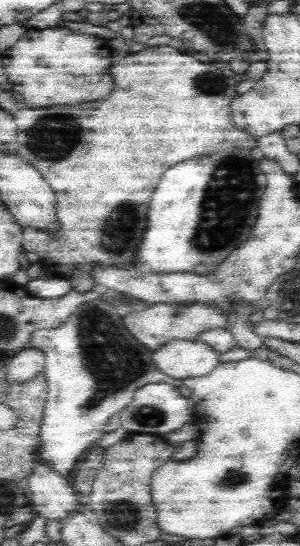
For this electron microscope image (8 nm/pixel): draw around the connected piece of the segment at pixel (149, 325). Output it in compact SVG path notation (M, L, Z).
M203 302L188 303L187 305L183 305L183 303L179 303L179 305L161 303L161 305L153 305L153 307L147 307L143 311L135 311L135 313L127 315L123 319L123 324L139 343L147 349L157 351L173 340L197 340L197 337L205 331L225 329L229 326L229 319L216 307Z

